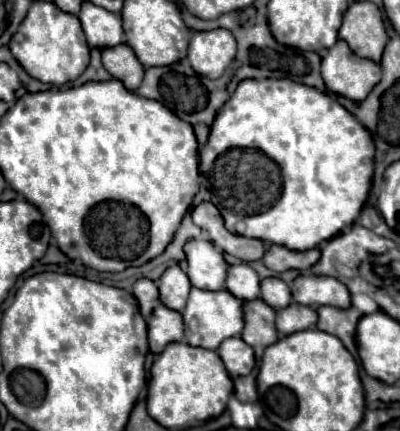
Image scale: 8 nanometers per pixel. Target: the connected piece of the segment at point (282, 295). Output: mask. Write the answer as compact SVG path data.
M263 278L261 280L261 298L275 310L289 306L291 290L281 278Z

